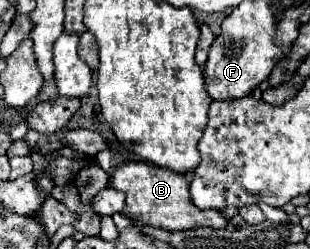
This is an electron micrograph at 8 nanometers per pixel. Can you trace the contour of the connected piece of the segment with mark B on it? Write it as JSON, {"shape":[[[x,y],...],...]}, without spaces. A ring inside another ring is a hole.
{"shape":[[[125,162],[115,168],[111,174],[111,188],[125,192],[125,208],[121,210],[133,222],[141,222],[143,226],[165,228],[165,230],[189,230],[195,226],[211,226],[221,228],[227,224],[225,216],[217,210],[199,210],[191,202],[189,180],[183,174],[177,174],[167,168],[159,168],[147,162]]]}

